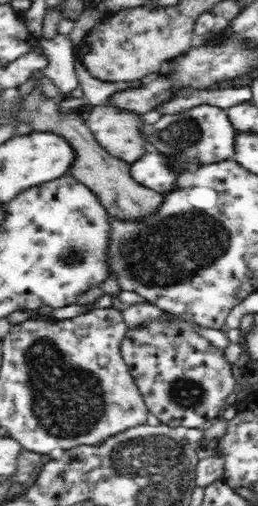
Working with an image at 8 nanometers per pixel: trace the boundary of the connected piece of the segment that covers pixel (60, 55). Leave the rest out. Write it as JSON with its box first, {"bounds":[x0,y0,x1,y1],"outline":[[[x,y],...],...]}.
{"bounds":[36,33,80,97],"outline":[[[57,33],[52,40],[46,40],[44,37],[38,38],[36,50],[42,51],[48,65],[42,69],[43,75],[46,75],[60,91],[61,95],[72,97],[80,85],[75,72],[75,53],[70,40],[66,35]]]}

